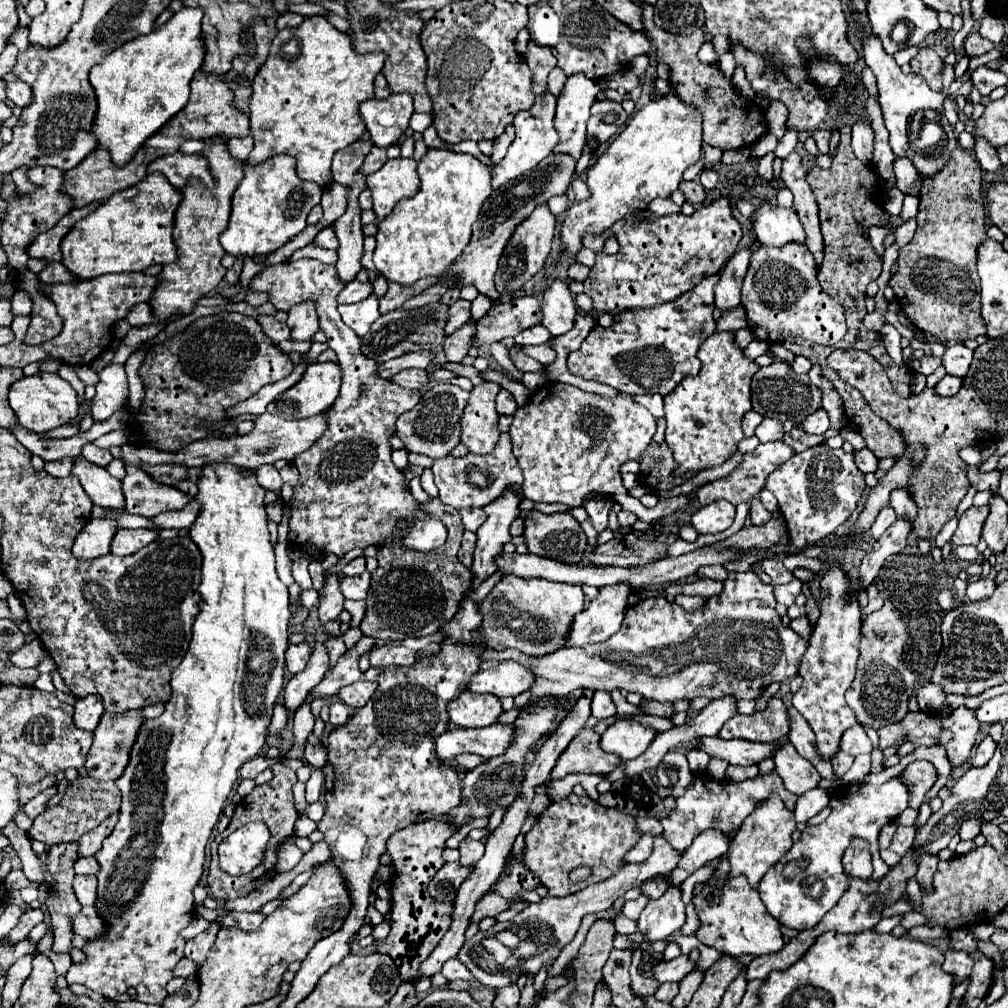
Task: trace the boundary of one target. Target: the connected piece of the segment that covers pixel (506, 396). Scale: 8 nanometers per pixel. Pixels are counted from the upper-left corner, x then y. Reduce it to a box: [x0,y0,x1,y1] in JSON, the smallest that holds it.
[496,388,518,414]

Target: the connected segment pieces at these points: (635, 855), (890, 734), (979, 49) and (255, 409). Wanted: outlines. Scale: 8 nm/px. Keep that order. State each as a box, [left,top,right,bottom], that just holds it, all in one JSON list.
[[628,834,652,862],[878,706,980,766],[964,32,1002,56],[226,364,306,418]]

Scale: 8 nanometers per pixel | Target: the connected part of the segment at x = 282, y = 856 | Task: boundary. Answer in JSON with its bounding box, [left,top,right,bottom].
[276,842,304,872]

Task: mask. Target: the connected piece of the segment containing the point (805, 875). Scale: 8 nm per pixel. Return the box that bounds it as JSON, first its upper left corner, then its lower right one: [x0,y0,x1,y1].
[758,778,908,930]

